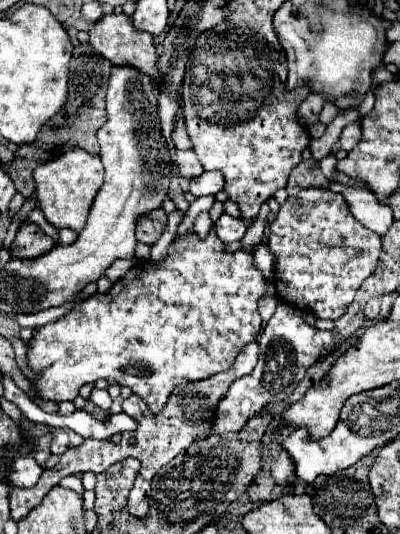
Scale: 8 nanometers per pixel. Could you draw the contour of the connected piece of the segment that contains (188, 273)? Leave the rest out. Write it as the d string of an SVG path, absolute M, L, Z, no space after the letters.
M211 230L205 240L197 234L175 238L163 262L139 262L107 294L93 294L75 304L75 308L57 322L41 326L29 342L29 366L37 374L35 388L41 398L63 402L75 400L83 384L99 378L113 378L119 386L129 386L153 414L157 414L175 384L183 380L203 380L233 366L241 348L253 342L261 330L257 312L259 298L273 284L253 264L249 252L237 250L227 254L225 246Z

